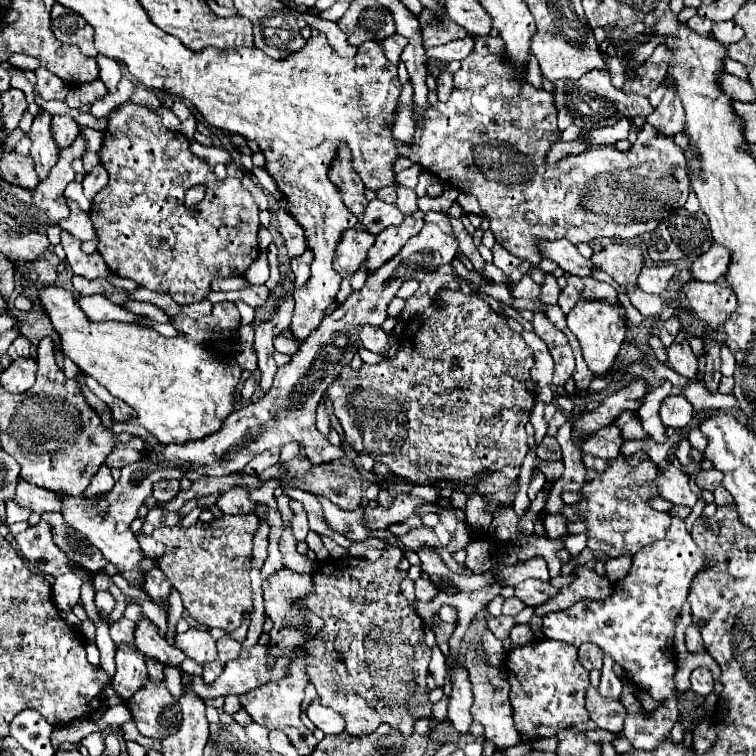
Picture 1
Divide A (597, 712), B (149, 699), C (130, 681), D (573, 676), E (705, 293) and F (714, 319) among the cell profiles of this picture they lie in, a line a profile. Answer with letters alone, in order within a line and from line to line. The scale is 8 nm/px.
A
B
C
D
E F

